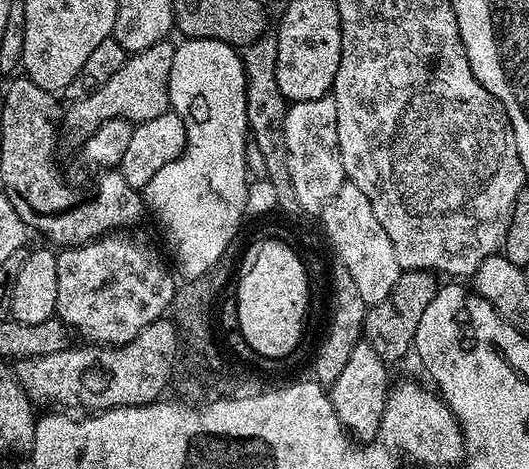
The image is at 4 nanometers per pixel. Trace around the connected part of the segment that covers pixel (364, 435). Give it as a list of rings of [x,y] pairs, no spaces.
[[[362,340],[351,348],[351,356],[347,356],[347,364],[343,372],[339,372],[339,380],[328,387],[327,393],[335,416],[345,427],[350,438],[364,444],[376,438],[381,427],[381,417],[389,399],[391,381],[389,382],[390,367],[371,348],[368,340]]]

